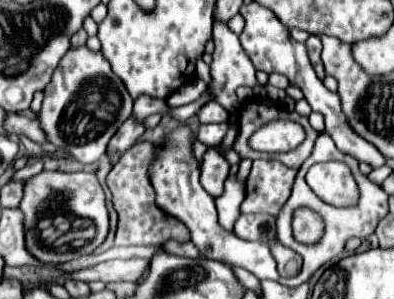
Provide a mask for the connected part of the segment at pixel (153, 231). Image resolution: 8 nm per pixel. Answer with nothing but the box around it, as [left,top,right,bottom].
[107,140,191,246]

